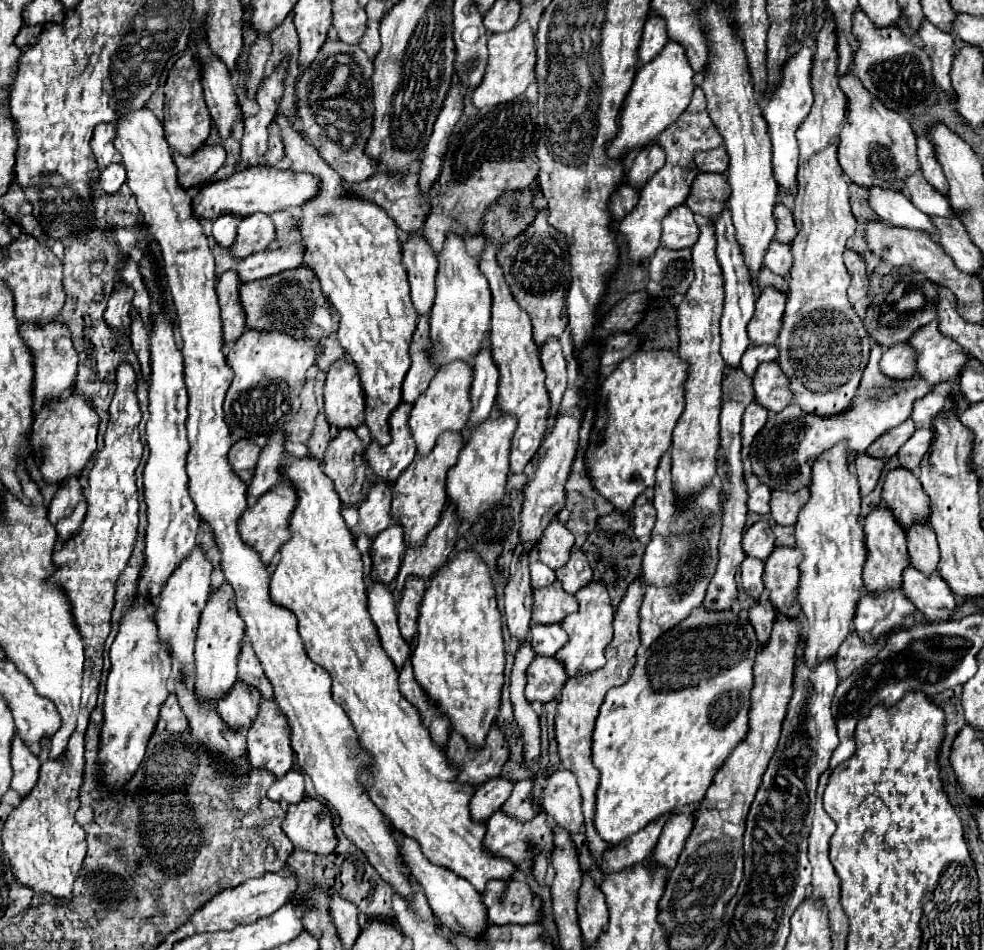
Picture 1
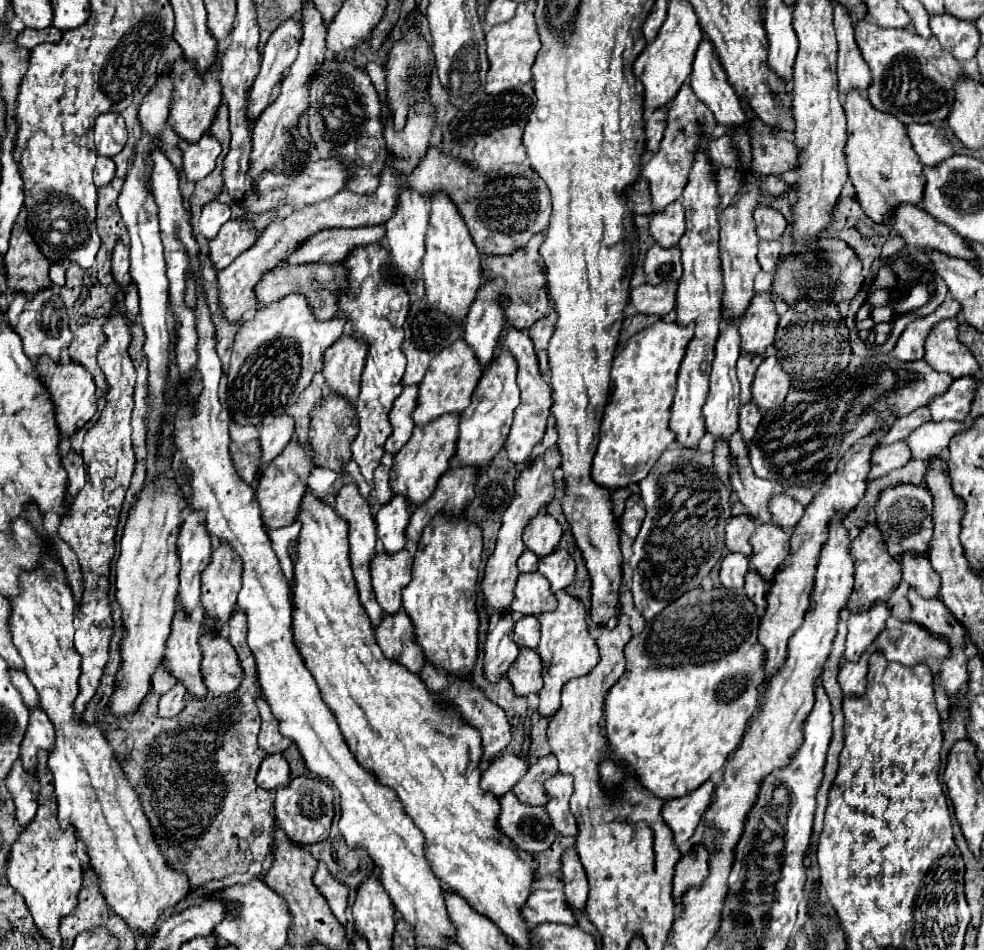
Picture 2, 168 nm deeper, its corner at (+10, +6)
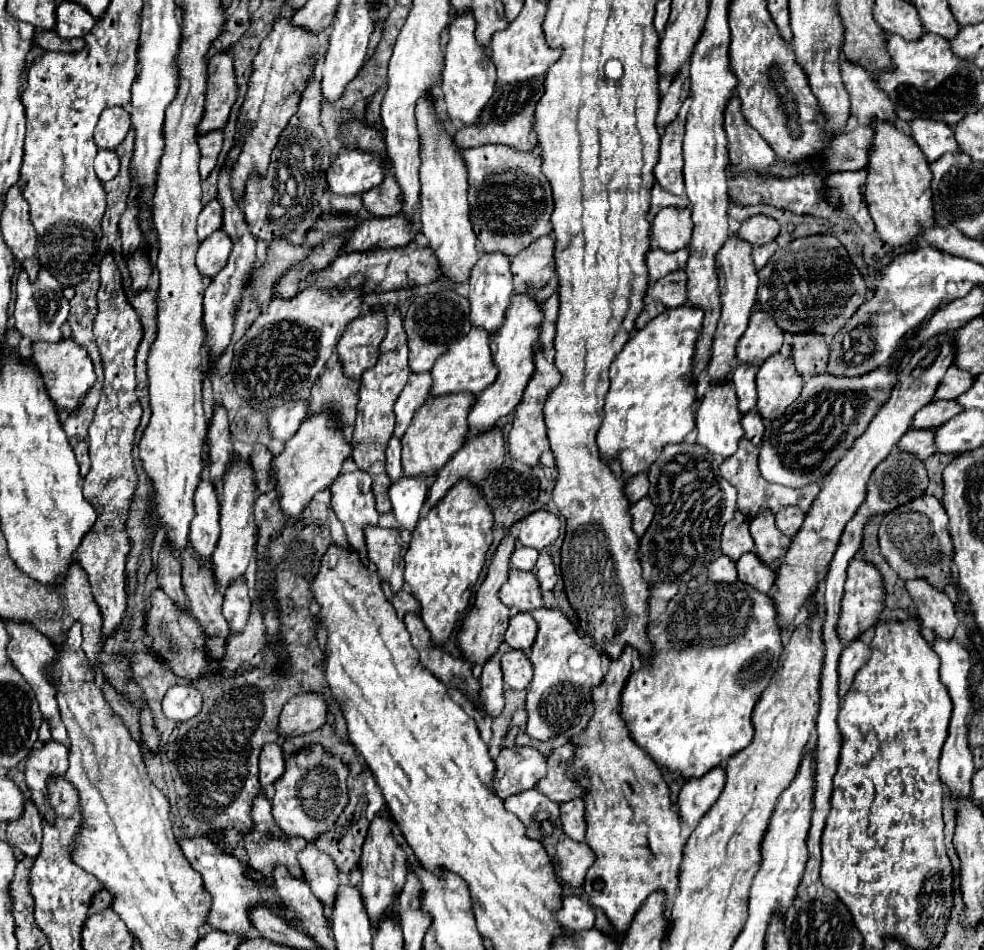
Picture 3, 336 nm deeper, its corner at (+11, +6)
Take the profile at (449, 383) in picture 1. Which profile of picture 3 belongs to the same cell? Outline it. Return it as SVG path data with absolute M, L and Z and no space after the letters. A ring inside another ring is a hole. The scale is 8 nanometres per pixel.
M474 326L462 340L452 344L436 360L430 374L432 374L432 390L430 392L434 396L442 396L442 394L450 394L450 392L480 394L498 376L498 368L494 366L492 352L490 352L490 334L486 334L486 330L478 330L478 326Z

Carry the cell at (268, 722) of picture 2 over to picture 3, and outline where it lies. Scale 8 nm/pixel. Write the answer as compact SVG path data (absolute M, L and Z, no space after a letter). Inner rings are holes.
M306 692L298 694L284 706L280 714L278 732L282 738L290 738L296 734L306 734L318 730L326 724L326 716L330 712L330 702L322 692Z

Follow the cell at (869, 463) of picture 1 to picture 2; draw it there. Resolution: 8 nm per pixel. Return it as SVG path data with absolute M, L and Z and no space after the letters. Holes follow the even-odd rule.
M893 442L889 446L879 446L871 454L871 470L867 480L875 480L895 468L905 466L911 460L911 452L905 442Z

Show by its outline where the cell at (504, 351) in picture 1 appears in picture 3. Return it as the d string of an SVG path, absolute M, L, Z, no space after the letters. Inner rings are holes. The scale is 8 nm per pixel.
M536 352L536 372L532 376L532 380L528 382L526 390L524 390L524 398L522 402L516 406L516 418L514 418L514 428L508 436L508 446L510 446L510 454L512 458L516 458L518 462L524 462L524 464L538 464L540 462L540 456L550 450L550 444L548 444L548 438L546 438L546 426L544 426L544 402L548 398L548 394L554 390L554 386L558 386L560 382L560 374L556 370L556 366L552 362L548 362L542 352Z

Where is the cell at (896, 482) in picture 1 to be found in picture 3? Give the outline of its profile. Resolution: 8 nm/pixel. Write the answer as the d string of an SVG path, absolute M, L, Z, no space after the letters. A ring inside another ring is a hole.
M920 496L914 502L900 506L898 510L890 512L884 516L880 530L880 550L882 556L888 560L888 564L896 570L896 574L902 580L912 580L912 578L922 578L930 586L938 588L940 592L946 590L946 586L952 584L954 580L954 566L952 566L952 556L954 556L954 546L948 534L948 518L944 506L934 498L934 496Z

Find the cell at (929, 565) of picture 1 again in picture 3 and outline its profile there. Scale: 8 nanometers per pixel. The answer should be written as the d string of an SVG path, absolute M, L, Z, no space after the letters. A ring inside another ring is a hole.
M908 580L906 588L914 600L922 626L930 628L936 638L952 640L958 626L954 602L924 580Z

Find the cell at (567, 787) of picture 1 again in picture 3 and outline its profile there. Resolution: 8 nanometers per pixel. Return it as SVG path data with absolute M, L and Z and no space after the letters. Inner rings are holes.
M576 798L570 802L562 804L562 824L564 824L564 834L570 836L572 840L582 842L586 836L586 820L584 820L584 800Z

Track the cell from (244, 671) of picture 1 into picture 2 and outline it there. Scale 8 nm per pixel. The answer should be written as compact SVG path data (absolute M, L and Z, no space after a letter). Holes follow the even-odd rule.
M239 610L233 612L231 622L227 626L229 626L229 642L237 650L239 660L243 662L251 654L251 650L247 648L247 642L245 642L245 636L247 636L247 618L245 618L245 614L239 612Z

